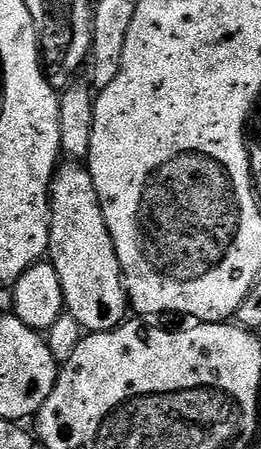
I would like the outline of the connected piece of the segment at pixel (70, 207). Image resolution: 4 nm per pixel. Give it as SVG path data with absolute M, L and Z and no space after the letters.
M80 163L61 164L52 179L50 200L52 222L47 256L54 271L58 271L58 279L62 279L67 316L72 316L88 333L109 333L124 324L130 306L114 239L106 227L98 191L94 191L94 179L87 168Z

